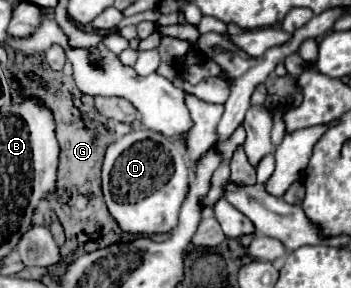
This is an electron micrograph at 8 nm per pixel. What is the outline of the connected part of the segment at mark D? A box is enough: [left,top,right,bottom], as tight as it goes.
[103,130,189,234]

